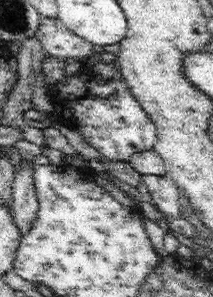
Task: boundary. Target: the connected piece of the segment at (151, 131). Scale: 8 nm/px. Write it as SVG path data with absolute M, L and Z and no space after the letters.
M45 53L40 59L40 71L38 71L37 84L42 84L46 90L46 96L52 105L61 105L70 111L70 117L65 120L68 127L78 129L94 149L107 157L112 162L128 162L132 155L142 151L152 151L157 142L157 127L148 115L148 112L140 105L136 96L132 93L129 83L121 75L120 78L102 79L94 70L94 64L82 61L82 67L91 66L92 69L81 68L79 73L68 73L64 58L56 57L51 53Z

